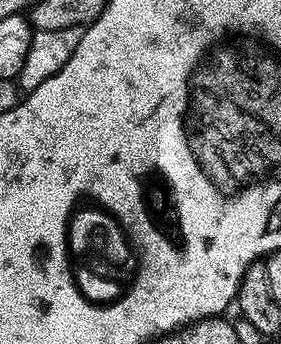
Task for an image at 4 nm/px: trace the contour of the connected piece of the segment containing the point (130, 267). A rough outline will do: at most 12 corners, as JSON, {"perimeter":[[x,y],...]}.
{"perimeter":[[92,191],[68,203],[64,271],[109,311],[136,278],[132,231]]}

